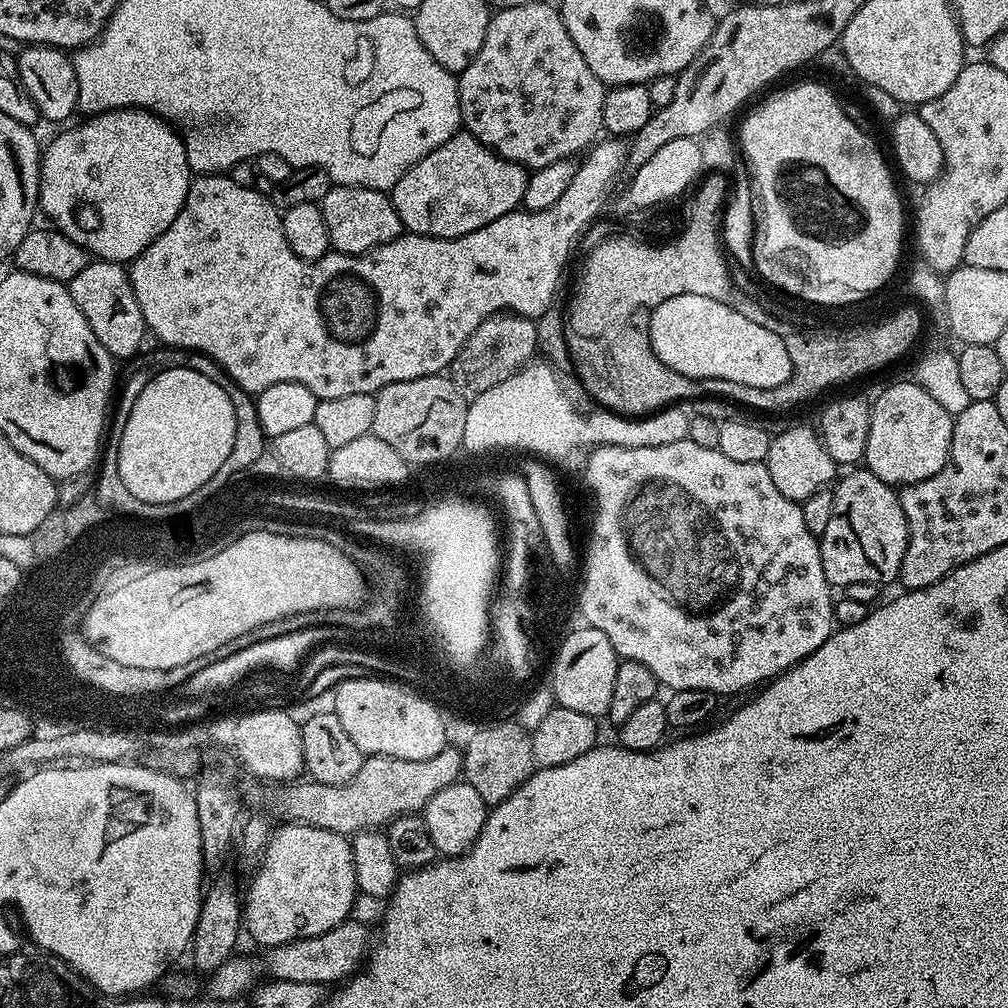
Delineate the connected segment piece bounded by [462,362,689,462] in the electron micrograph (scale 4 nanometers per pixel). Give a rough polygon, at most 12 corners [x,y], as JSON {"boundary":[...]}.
{"boundary":[[529,362],[470,400],[463,451],[548,462],[687,440],[683,407],[584,417]]}

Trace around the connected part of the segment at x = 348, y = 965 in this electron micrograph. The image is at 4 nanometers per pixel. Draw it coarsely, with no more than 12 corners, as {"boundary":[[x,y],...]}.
{"boundary":[[367,926],[267,949],[274,980],[339,985],[369,955]]}

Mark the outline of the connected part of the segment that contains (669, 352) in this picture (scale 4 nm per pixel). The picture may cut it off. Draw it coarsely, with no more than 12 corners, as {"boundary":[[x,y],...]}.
{"boundary":[[698,296],[655,312],[657,352],[681,372],[792,379],[784,339]]}

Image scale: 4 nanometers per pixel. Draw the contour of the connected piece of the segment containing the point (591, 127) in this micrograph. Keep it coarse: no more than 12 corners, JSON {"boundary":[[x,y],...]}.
{"boundary":[[555,3],[493,11],[460,118],[526,170],[601,135]]}

